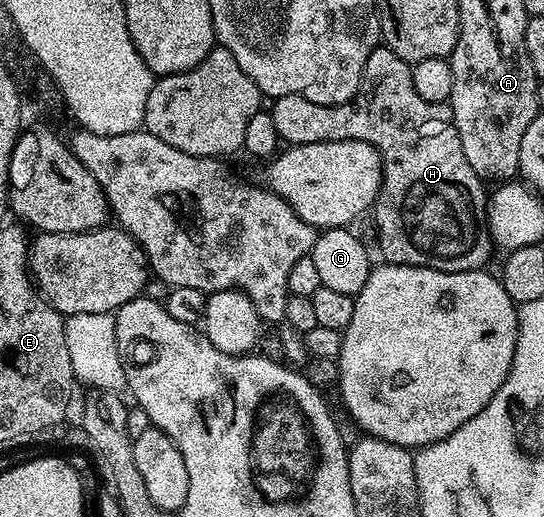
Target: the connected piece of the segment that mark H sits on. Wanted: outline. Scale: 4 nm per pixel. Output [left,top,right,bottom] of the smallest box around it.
[269,45,493,271]

